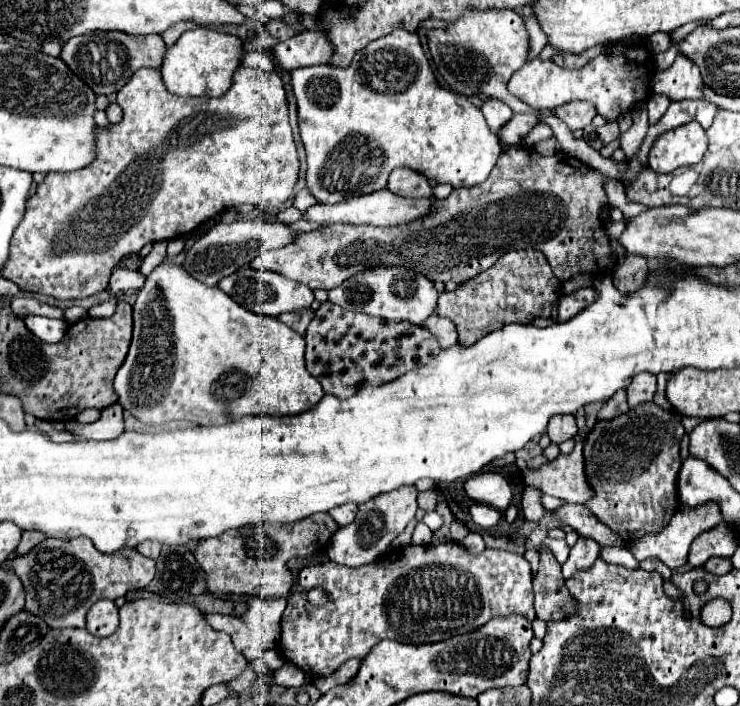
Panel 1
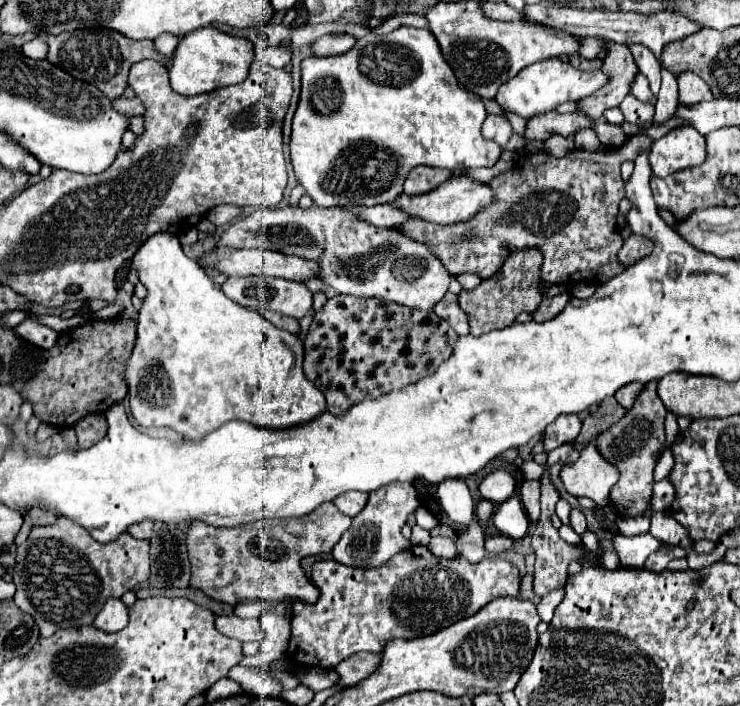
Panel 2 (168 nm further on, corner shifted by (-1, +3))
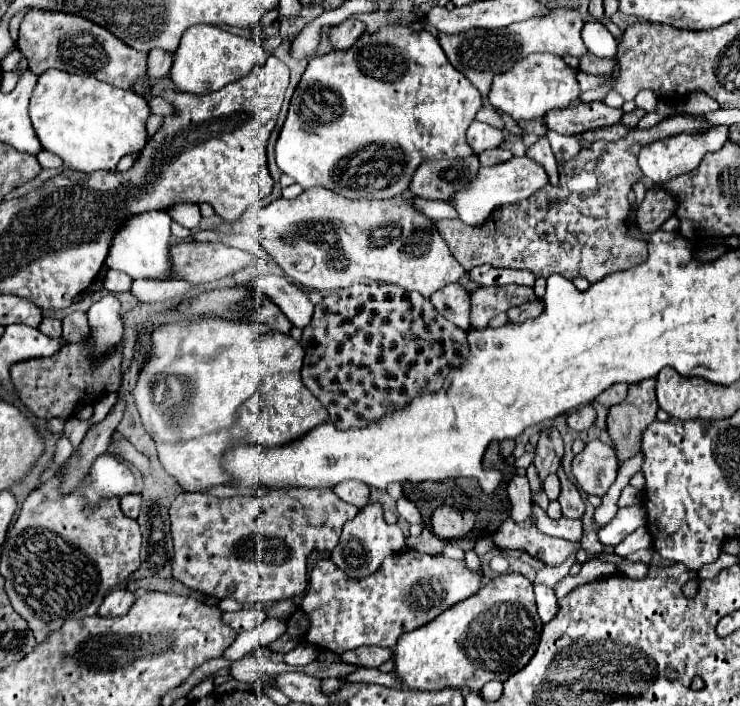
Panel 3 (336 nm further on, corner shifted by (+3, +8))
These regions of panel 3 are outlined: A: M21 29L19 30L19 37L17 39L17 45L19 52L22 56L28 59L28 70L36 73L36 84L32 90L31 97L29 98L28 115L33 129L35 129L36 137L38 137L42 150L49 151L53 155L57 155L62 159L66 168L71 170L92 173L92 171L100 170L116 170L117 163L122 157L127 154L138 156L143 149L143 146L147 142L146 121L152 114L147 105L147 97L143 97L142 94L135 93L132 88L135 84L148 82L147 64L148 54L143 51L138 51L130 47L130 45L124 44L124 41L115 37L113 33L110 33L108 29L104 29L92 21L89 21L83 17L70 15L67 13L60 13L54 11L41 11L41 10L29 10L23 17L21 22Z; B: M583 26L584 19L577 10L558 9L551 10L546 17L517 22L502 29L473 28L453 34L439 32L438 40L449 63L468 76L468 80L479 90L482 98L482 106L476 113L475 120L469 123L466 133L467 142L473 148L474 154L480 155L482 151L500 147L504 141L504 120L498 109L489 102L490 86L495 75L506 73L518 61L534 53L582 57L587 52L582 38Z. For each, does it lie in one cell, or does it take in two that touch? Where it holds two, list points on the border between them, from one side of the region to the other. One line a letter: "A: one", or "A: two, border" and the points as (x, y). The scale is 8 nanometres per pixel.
A: two, border (36, 76), (47, 68), (59, 68), (75, 74), (91, 75), (114, 86), (131, 90)
B: two, border (475, 119), (484, 121), (502, 130)

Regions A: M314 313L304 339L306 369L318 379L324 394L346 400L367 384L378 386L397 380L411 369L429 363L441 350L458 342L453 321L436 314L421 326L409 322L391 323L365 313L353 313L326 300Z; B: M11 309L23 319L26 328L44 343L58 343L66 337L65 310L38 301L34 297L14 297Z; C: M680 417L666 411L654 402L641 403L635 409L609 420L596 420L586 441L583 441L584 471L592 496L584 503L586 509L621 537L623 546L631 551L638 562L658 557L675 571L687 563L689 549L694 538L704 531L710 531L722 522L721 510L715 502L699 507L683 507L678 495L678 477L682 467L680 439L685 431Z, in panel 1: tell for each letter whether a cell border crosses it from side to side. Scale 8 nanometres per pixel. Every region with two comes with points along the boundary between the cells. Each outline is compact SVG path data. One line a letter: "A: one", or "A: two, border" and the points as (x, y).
A: two, border (420, 326), (426, 328), (436, 338), (441, 349)
B: two, border (23, 319), (28, 314), (39, 314), (63, 320)
C: two, border (680, 505), (670, 517), (667, 525), (661, 530), (645, 533), (632, 544), (625, 546)

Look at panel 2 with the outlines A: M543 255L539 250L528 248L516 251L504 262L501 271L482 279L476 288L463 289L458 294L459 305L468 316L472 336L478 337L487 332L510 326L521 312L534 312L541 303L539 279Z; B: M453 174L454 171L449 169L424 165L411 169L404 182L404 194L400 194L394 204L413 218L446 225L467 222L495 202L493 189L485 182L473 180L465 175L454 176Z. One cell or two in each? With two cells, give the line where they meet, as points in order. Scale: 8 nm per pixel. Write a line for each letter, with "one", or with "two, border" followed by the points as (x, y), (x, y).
A: one
B: two, border (454, 176), (447, 181), (443, 181), (427, 193), (414, 196), (404, 193)

